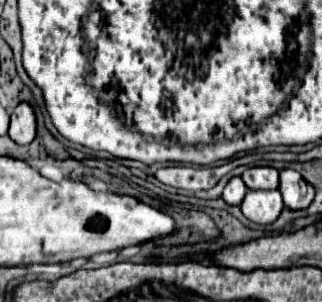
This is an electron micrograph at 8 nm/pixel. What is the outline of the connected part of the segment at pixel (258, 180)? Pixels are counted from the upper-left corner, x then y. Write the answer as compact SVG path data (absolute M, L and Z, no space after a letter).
M253 166L243 172L249 190L275 190L279 186L279 170L273 166Z

